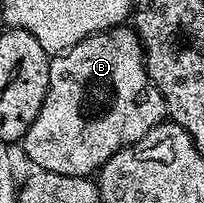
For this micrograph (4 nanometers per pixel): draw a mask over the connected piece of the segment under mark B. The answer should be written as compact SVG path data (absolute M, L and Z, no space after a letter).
M121 25L110 31L87 35L81 43L68 51L59 52L49 62L48 92L34 125L30 125L24 135L22 146L33 168L59 175L88 177L99 172L112 155L146 137L150 129L165 122L165 119L164 95L148 78L140 36L131 26Z

